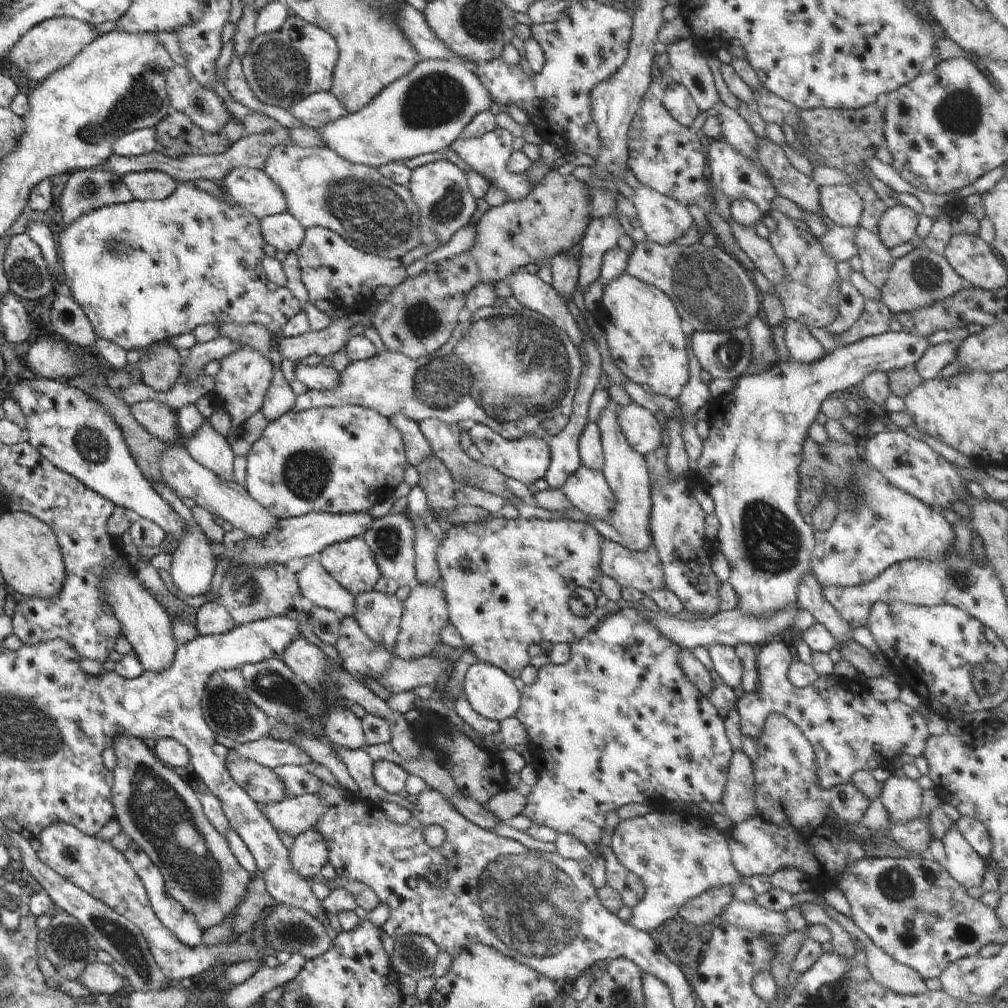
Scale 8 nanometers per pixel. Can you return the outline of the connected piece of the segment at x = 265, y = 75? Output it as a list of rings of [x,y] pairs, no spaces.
[[[290,14],[280,30],[256,35],[241,58],[241,65],[254,96],[264,104],[276,104],[286,110],[301,98],[329,92],[338,55],[338,45],[330,34]]]

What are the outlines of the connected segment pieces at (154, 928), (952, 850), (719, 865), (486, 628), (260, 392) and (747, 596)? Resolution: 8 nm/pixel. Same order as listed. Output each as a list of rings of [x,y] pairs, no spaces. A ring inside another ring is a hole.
[[[64,822],[50,824],[48,828],[44,828],[38,834],[37,839],[40,841],[40,850],[36,852],[38,860],[71,884],[77,885],[86,894],[90,894],[92,898],[101,901],[123,918],[130,920],[144,936],[154,962],[158,964],[160,972],[168,980],[178,982],[183,978],[192,979],[194,976],[208,970],[208,968],[214,968],[218,964],[226,964],[228,966],[256,960],[260,961],[260,966],[264,965],[265,957],[261,956],[260,949],[257,950],[254,947],[252,940],[247,944],[232,944],[232,946],[218,944],[216,946],[201,945],[192,947],[180,942],[156,918],[140,878],[136,876],[132,866],[126,862],[124,854],[114,849],[110,841],[84,834],[78,828],[74,828],[70,824],[64,824]]]
[[[952,824],[942,840],[948,859],[945,870],[956,882],[966,889],[980,887],[987,870],[988,861],[982,859],[973,849],[960,832]]]
[[[666,808],[664,811],[654,811],[644,816],[622,820],[614,827],[610,848],[614,856],[618,858],[618,862],[639,876],[644,883],[645,897],[631,908],[632,917],[626,924],[647,933],[656,930],[658,926],[666,924],[669,920],[674,920],[681,906],[706,890],[722,888],[722,886],[735,890],[744,881],[744,876],[732,864],[727,834],[722,834],[718,829],[702,824],[700,817],[687,810],[682,812]]]
[[[493,516],[480,523],[445,527],[435,558],[441,577],[439,585],[448,602],[449,622],[462,636],[463,648],[470,648],[476,660],[497,666],[515,679],[529,665],[530,646],[544,641],[553,645],[574,644],[594,630],[602,618],[618,612],[623,604],[609,601],[599,588],[602,538],[592,525],[565,518],[543,520],[518,516],[506,520]],[[577,587],[590,589],[596,595],[596,610],[589,616],[574,616],[568,606],[570,594]]]
[[[246,345],[224,358],[220,365],[220,373],[213,376],[215,388],[212,402],[215,408],[224,410],[230,416],[233,431],[263,408],[264,398],[273,378],[273,364],[262,353]]]
[[[906,331],[891,332],[876,335],[873,337],[863,338],[855,343],[844,345],[835,351],[826,353],[821,359],[811,363],[799,363],[796,361],[786,361],[776,363],[766,370],[760,371],[756,374],[743,375],[735,384],[735,387],[727,395],[715,397],[710,402],[712,408],[709,412],[709,434],[703,442],[703,450],[700,457],[696,461],[691,462],[691,471],[694,475],[691,476],[691,481],[697,487],[703,489],[708,493],[712,500],[714,500],[716,518],[720,522],[720,527],[716,538],[718,539],[718,550],[726,557],[731,568],[730,586],[734,589],[738,597],[738,606],[735,609],[740,610],[742,614],[752,614],[752,616],[766,616],[766,614],[776,614],[778,610],[786,608],[786,606],[799,606],[796,590],[801,584],[802,579],[806,575],[812,575],[811,560],[813,559],[813,550],[815,549],[815,532],[813,528],[808,525],[803,518],[804,513],[799,506],[800,494],[800,475],[799,466],[802,463],[803,444],[806,437],[809,436],[808,429],[816,421],[817,414],[821,410],[821,402],[832,394],[840,393],[850,386],[859,385],[865,376],[876,371],[882,371],[888,374],[890,371],[896,369],[911,368],[914,366],[926,352],[929,347],[928,337],[919,337],[913,334],[908,334]]]

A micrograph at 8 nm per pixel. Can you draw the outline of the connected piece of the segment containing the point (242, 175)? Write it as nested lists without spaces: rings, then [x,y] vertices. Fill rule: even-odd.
[[[236,167],[217,184],[224,184],[228,196],[259,219],[288,212],[282,189],[262,169]]]

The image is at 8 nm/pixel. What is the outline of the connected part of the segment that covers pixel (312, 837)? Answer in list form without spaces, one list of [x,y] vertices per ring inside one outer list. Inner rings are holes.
[[[316,828],[305,830],[296,836],[288,854],[292,870],[296,870],[300,878],[309,881],[310,878],[320,875],[323,866],[327,863],[326,858],[328,858],[326,842],[316,832]]]

